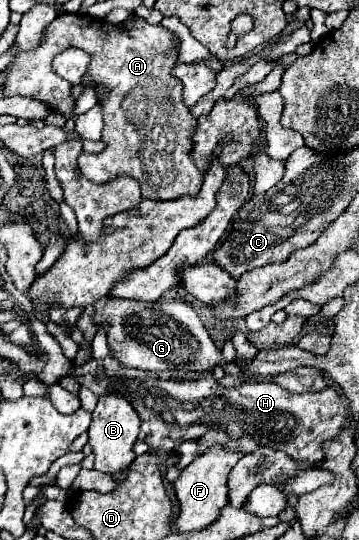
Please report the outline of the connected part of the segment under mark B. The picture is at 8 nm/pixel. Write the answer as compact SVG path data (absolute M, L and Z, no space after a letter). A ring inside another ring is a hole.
M105 393L99 397L99 403L93 411L93 423L89 427L89 445L95 453L95 469L103 473L117 473L119 469L125 469L133 463L133 443L139 435L141 417L135 413L135 407L127 403L127 397L121 397L121 393Z

